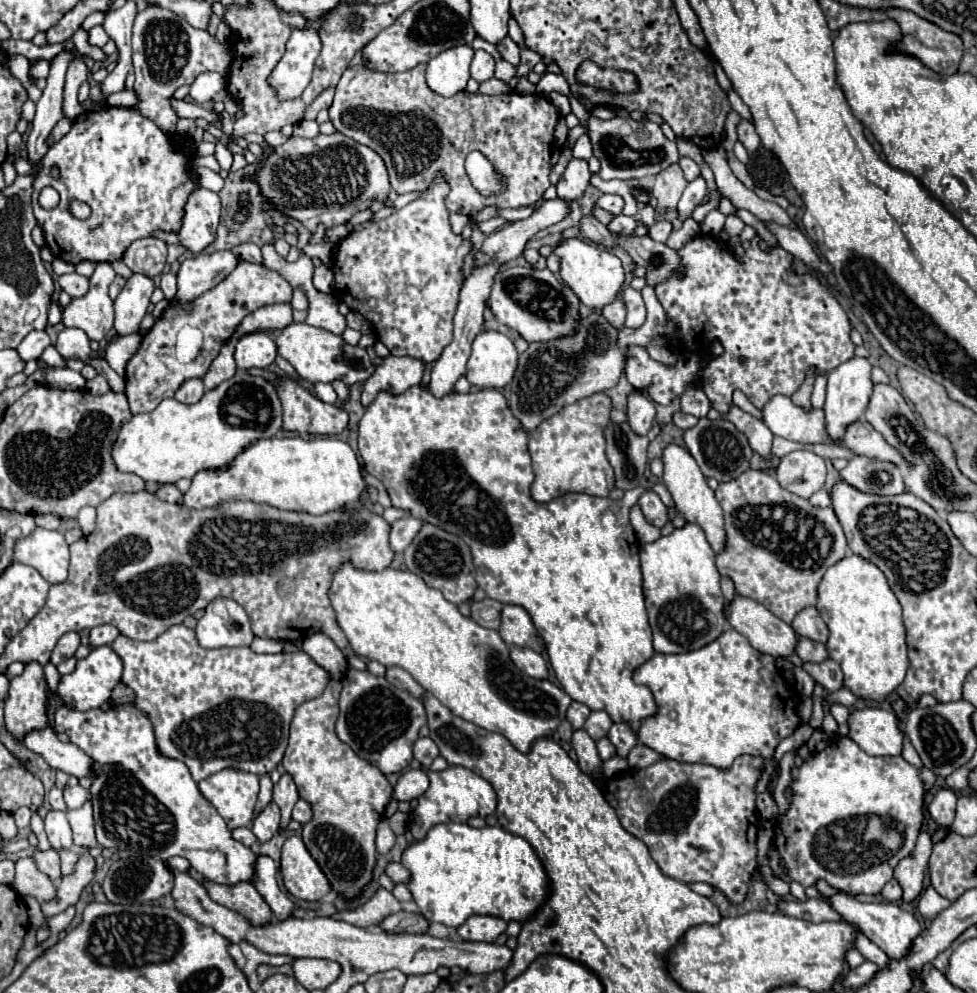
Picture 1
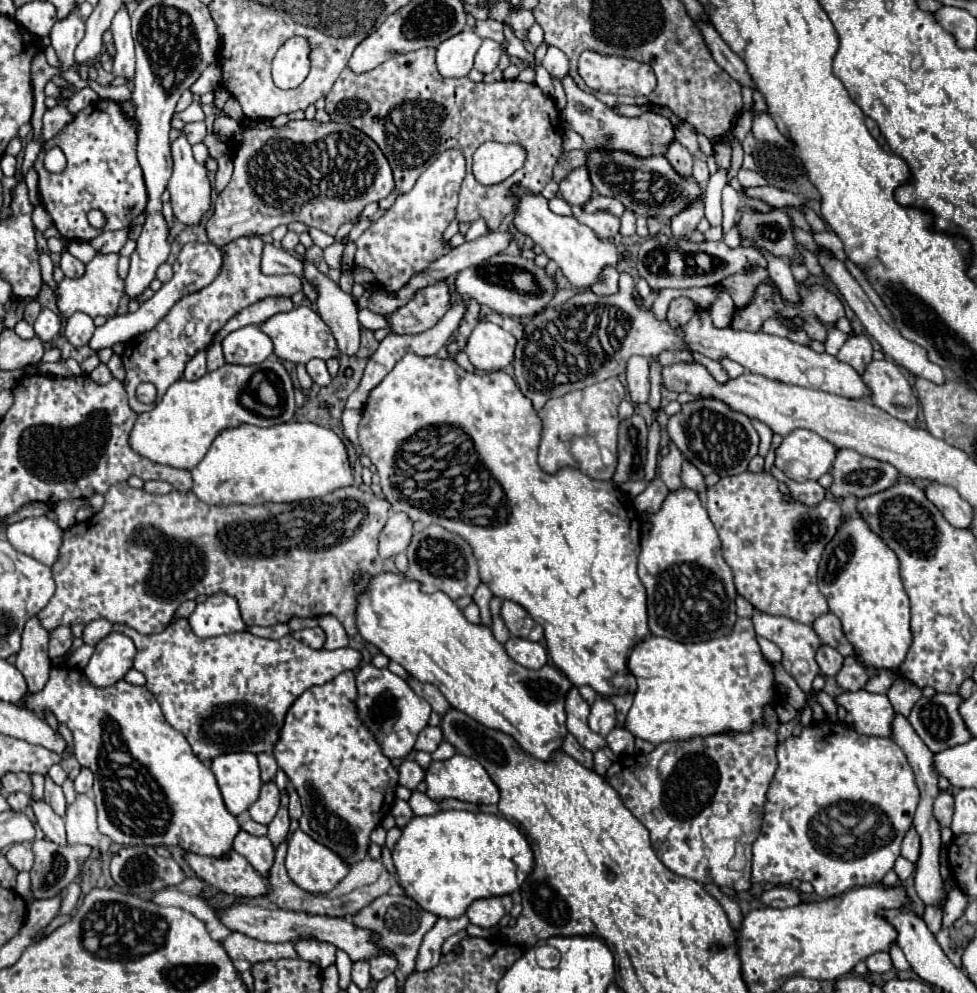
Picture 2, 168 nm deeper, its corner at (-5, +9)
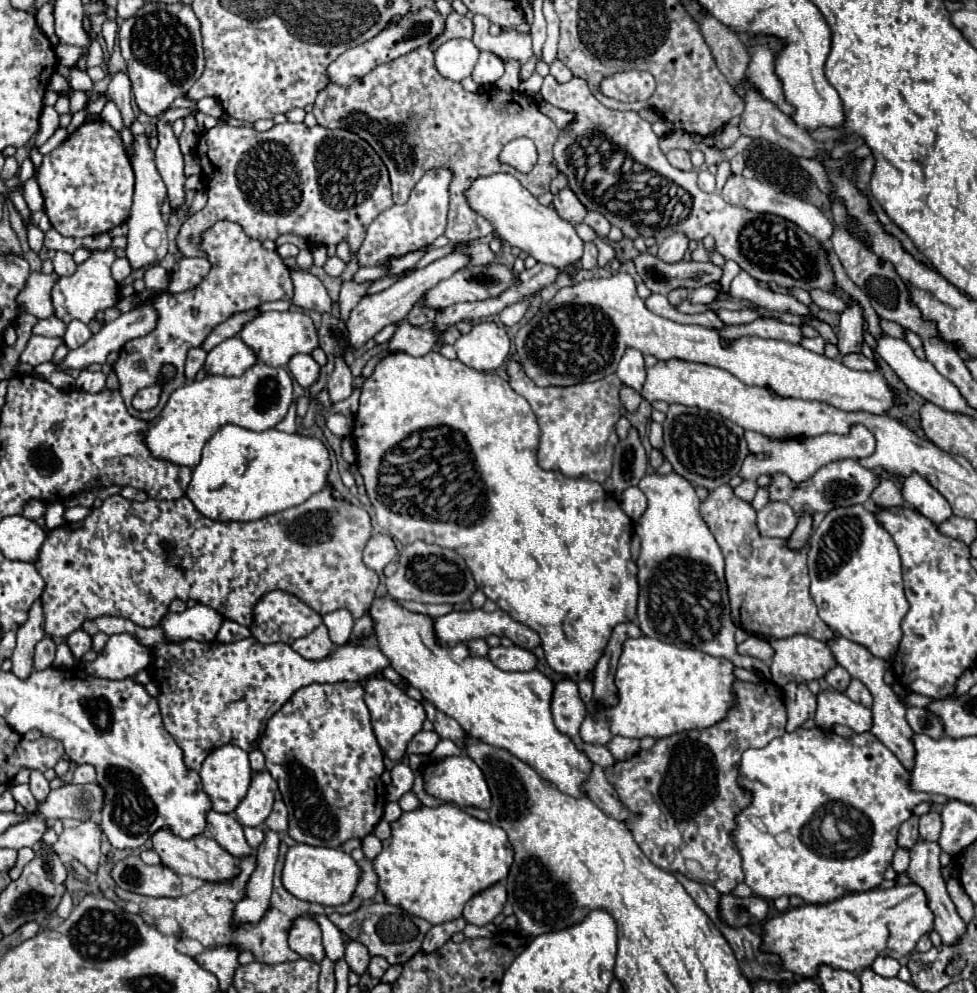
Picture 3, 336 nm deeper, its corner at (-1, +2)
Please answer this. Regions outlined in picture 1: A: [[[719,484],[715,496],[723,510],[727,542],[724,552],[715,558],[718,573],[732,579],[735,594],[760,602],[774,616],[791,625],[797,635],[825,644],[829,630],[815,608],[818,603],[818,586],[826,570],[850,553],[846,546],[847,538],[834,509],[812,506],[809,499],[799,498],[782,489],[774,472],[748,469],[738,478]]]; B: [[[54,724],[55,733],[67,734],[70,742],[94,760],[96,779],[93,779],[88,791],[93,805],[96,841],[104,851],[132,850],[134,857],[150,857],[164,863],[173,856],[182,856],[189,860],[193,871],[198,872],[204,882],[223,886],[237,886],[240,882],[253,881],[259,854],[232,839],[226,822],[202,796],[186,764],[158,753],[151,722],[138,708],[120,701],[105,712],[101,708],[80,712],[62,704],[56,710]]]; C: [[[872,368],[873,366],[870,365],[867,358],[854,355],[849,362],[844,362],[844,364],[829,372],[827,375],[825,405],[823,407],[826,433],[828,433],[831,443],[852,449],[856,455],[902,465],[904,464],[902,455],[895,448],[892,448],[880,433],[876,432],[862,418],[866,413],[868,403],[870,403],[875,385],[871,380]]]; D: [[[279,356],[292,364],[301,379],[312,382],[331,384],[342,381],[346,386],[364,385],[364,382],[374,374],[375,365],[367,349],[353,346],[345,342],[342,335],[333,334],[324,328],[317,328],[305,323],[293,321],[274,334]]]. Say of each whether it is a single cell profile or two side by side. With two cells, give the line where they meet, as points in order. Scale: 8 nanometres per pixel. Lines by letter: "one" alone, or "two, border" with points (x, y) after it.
A: two, border (814, 606), (807, 605), (803, 607), (793, 617), (791, 624)
B: one
C: two, border (861, 419), (855, 421), (845, 431), (841, 444)
D: one

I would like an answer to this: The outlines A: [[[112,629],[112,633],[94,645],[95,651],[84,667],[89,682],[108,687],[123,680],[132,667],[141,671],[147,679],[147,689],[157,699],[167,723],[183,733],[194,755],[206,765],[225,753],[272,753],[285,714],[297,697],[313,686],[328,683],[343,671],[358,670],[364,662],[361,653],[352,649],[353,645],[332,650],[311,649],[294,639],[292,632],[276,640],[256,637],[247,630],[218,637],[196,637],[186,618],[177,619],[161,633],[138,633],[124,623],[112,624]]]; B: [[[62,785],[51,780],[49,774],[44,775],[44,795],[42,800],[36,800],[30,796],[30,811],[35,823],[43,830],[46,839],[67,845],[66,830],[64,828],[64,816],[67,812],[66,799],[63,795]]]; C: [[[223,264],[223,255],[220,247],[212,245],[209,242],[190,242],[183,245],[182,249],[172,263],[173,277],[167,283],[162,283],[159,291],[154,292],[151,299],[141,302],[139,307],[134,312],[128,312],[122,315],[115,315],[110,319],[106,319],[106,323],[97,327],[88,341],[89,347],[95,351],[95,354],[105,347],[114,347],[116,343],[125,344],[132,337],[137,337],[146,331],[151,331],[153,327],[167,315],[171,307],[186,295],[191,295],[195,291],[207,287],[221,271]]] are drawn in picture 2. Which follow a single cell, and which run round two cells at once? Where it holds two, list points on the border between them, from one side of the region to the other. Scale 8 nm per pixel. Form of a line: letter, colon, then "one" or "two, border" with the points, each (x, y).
A: two, border (114, 631), (125, 633), (134, 643), (136, 649), (133, 660), (134, 666)
B: two, border (41, 800), (44, 800), (63, 817)
C: one

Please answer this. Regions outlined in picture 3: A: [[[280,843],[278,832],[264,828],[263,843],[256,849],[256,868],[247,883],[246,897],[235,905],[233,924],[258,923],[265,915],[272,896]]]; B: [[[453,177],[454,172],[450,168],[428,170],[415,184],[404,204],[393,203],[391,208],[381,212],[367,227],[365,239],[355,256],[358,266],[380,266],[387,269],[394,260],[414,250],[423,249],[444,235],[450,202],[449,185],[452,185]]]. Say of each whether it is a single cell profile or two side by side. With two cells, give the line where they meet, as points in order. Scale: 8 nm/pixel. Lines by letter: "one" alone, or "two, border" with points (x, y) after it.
A: one
B: one

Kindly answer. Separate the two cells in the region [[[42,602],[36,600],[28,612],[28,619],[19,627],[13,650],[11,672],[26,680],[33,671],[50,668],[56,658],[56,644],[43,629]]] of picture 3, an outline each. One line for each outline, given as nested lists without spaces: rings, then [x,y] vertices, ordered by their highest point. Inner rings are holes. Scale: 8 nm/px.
[[[36,600],[29,609],[27,622],[19,627],[15,649],[12,658],[10,658],[11,672],[21,680],[26,680],[34,671],[35,646],[46,635],[43,624],[42,602]]]
[[[44,636],[35,646],[34,671],[50,668],[56,658],[56,644],[50,636]]]

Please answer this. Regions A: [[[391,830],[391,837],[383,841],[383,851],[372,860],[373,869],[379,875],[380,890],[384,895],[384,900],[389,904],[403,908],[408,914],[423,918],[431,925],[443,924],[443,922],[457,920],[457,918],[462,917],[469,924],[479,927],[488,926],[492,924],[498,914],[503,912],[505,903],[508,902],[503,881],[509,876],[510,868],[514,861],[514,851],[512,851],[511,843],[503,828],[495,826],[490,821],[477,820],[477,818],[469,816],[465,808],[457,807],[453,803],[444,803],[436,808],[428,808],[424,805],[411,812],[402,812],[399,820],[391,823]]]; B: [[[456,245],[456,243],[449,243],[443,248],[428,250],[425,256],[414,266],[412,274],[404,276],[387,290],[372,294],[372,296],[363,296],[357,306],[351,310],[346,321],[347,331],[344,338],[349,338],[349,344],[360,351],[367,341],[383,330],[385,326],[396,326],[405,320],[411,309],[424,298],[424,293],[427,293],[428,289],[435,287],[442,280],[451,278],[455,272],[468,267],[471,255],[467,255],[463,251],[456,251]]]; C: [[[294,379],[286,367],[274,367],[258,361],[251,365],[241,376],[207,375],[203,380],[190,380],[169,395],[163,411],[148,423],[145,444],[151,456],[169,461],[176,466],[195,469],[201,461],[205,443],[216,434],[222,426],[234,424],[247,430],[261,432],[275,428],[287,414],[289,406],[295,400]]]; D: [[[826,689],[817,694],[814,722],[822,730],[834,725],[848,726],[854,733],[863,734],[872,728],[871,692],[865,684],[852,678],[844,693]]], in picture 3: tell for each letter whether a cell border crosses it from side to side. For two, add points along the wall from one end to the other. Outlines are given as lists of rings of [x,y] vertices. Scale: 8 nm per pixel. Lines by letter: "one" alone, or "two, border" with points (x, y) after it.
A: two, border (502, 882), (494, 883), (473, 895), (464, 904), (462, 916)
B: two, border (455, 251), (451, 250), (427, 265), (414, 269)
C: one
D: two, border (844, 692), (855, 702), (860, 702), (869, 707)

